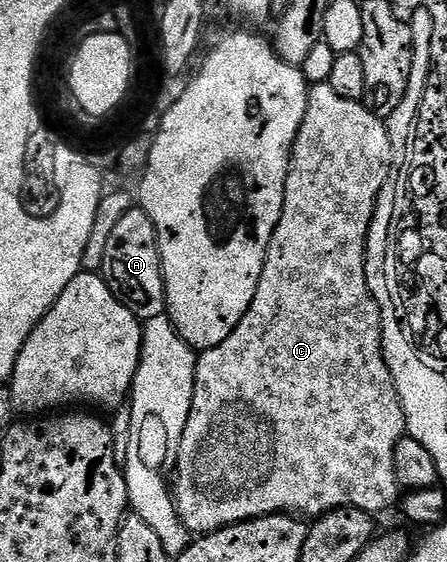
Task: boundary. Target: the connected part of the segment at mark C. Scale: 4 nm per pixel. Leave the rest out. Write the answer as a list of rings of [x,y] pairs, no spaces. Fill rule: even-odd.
[[[315,84],[310,90],[308,107],[304,111],[304,123],[300,123],[300,131],[290,152],[284,207],[280,223],[268,243],[264,271],[260,275],[252,307],[246,312],[244,319],[240,319],[236,331],[232,331],[228,339],[224,339],[224,343],[205,350],[198,358],[192,411],[188,415],[188,427],[184,427],[178,444],[178,466],[174,469],[174,477],[172,473],[174,506],[178,508],[180,519],[191,534],[215,533],[225,525],[235,525],[257,517],[301,515],[306,519],[317,519],[334,509],[359,509],[371,515],[379,515],[378,513],[392,508],[393,505],[395,508],[400,497],[400,486],[396,479],[394,452],[396,443],[400,443],[406,433],[406,416],[394,380],[388,371],[388,363],[384,363],[380,307],[376,299],[372,299],[372,291],[368,291],[368,275],[364,275],[368,231],[378,197],[391,177],[392,167],[393,147],[388,139],[385,120],[366,108],[362,101],[336,95],[330,84]]]

